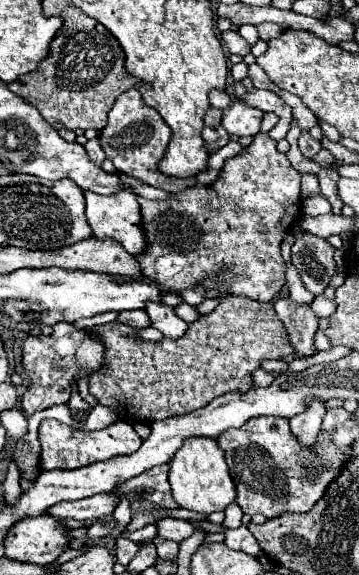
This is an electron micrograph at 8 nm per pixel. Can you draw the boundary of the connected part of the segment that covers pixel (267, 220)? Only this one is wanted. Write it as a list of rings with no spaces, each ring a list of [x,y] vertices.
[[[257,133],[249,147],[225,161],[221,175],[213,183],[213,187],[191,187],[183,193],[173,193],[165,201],[149,201],[139,197],[137,201],[141,205],[143,227],[149,243],[147,251],[143,255],[137,255],[141,273],[167,285],[171,291],[181,291],[193,287],[203,277],[215,275],[221,267],[227,267],[219,285],[207,297],[217,297],[223,291],[231,291],[233,295],[249,297],[255,301],[273,301],[285,285],[285,261],[281,257],[279,245],[285,231],[289,231],[291,225],[299,219],[299,183],[301,173],[295,171],[289,165],[287,157],[277,151],[277,143],[269,135]]]

